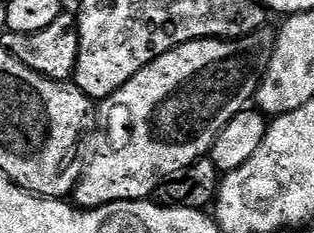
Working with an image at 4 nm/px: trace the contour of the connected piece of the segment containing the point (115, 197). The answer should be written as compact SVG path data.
M264 28L255 31L253 34L247 34L243 38L198 38L192 42L186 42L176 50L170 50L154 58L149 65L141 68L141 72L137 72L137 76L133 76L133 80L129 80L124 86L117 88L117 92L113 92L110 98L102 99L97 106L97 125L94 127L94 130L96 129L95 151L92 152L91 159L86 159L83 175L79 178L79 183L75 185L73 191L74 205L84 210L96 210L99 206L113 204L114 202L138 202L150 199L158 191L164 178L167 178L173 172L181 172L181 168L185 168L196 162L198 158L204 157L210 151L211 145L217 140L221 128L225 128L225 124L229 124L229 120L233 120L233 116L237 116L243 110L248 109L249 103L254 99L259 81L263 78L263 73L267 71L267 65L275 47L275 35L274 29Z

